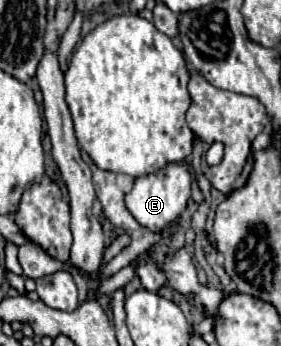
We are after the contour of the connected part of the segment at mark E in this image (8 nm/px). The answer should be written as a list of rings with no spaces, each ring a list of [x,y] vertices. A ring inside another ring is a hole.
[[[168,164],[160,172],[136,178],[132,192],[126,194],[128,210],[148,230],[162,232],[170,224],[182,218],[182,212],[186,210],[186,202],[190,198],[190,184],[192,184],[192,176],[184,164]]]

